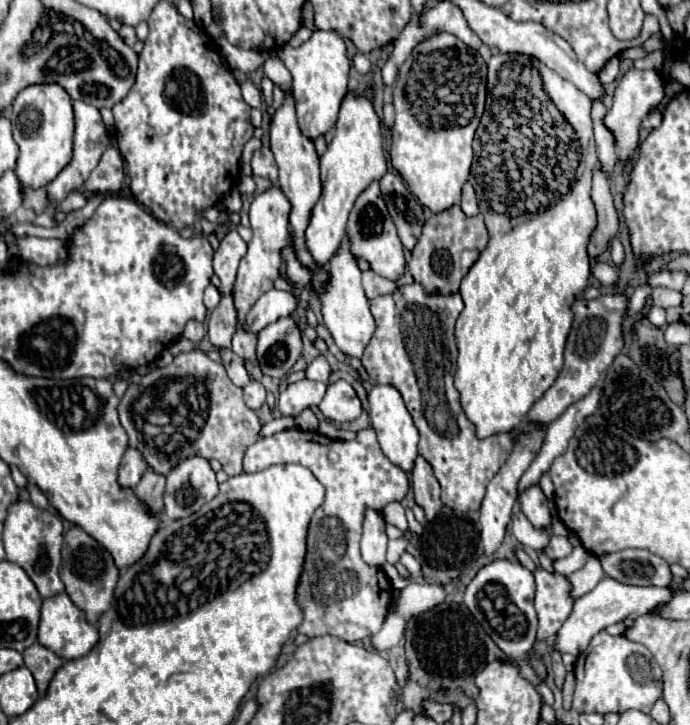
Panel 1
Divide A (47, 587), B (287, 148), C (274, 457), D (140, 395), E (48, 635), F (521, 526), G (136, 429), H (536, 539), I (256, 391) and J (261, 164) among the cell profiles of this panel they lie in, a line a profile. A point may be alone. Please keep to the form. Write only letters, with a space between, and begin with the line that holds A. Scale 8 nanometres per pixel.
A
B
C
D G
E
F H
I
J

